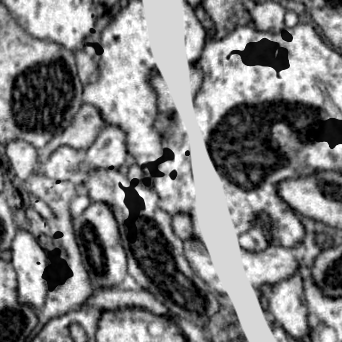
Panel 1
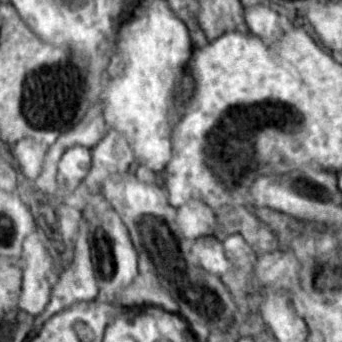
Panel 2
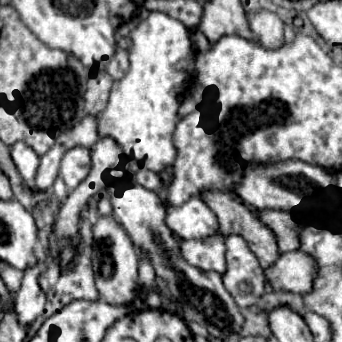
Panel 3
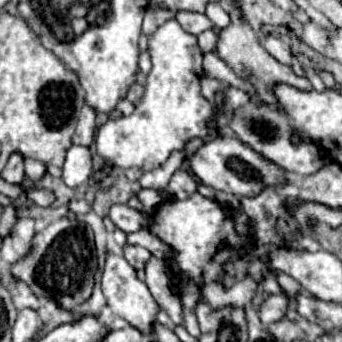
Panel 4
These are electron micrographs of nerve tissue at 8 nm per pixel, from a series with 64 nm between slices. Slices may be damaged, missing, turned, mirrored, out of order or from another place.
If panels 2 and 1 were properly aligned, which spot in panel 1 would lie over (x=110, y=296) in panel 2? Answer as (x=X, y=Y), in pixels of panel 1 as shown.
(x=102, y=298)

